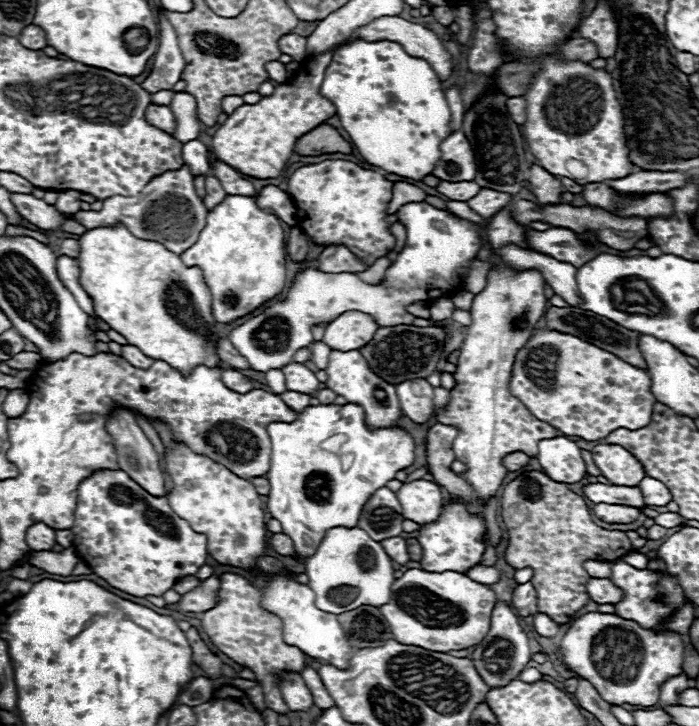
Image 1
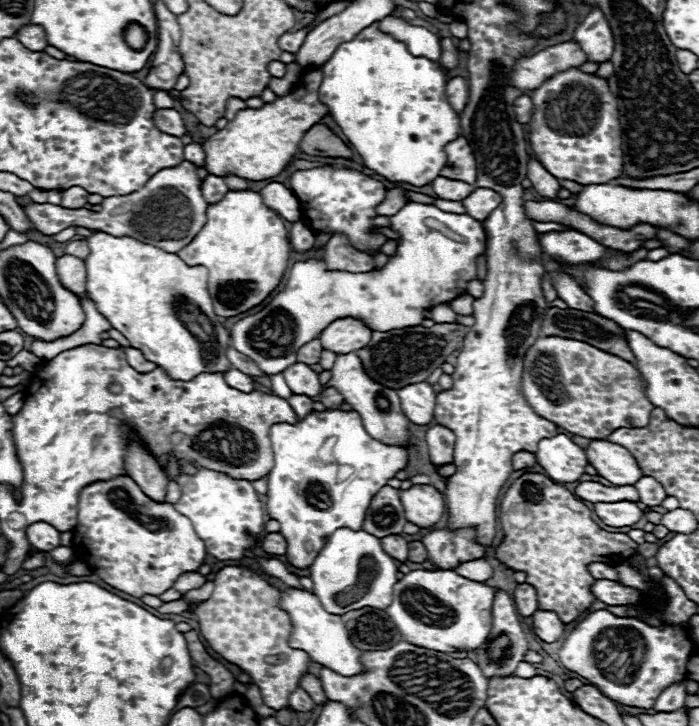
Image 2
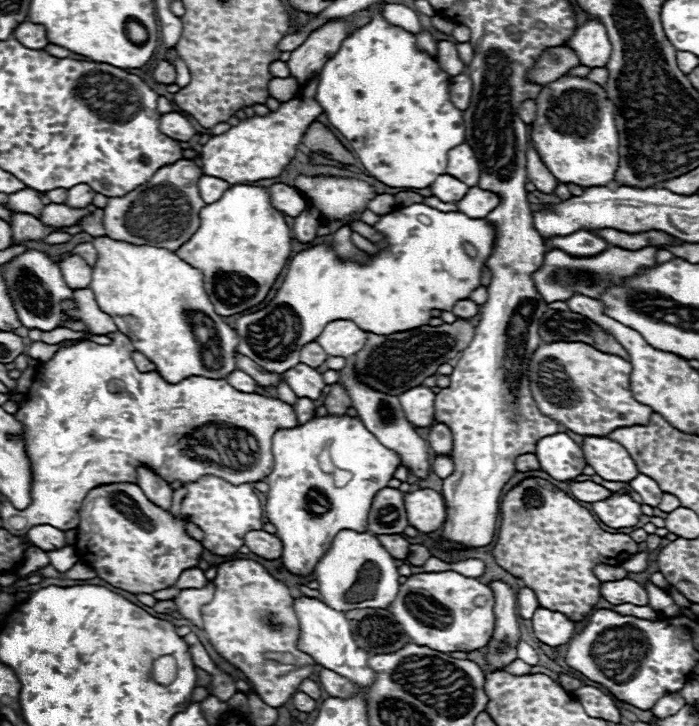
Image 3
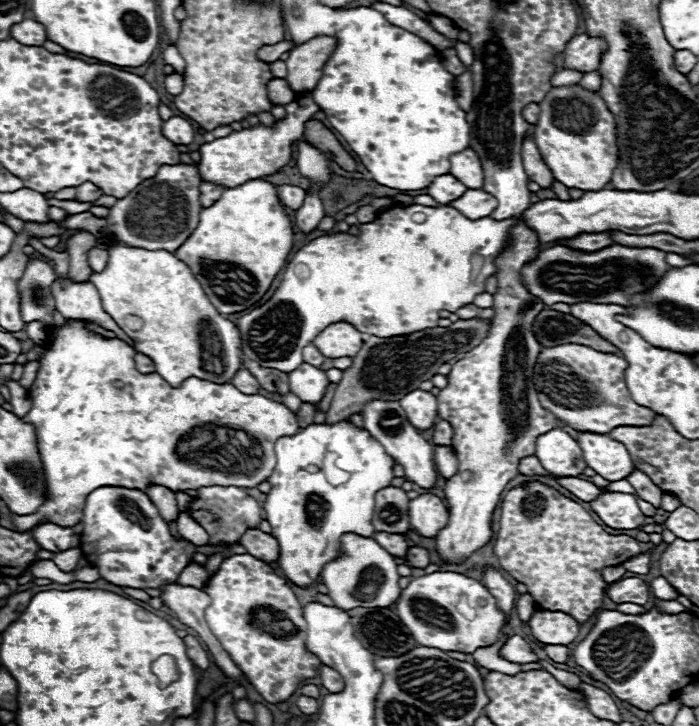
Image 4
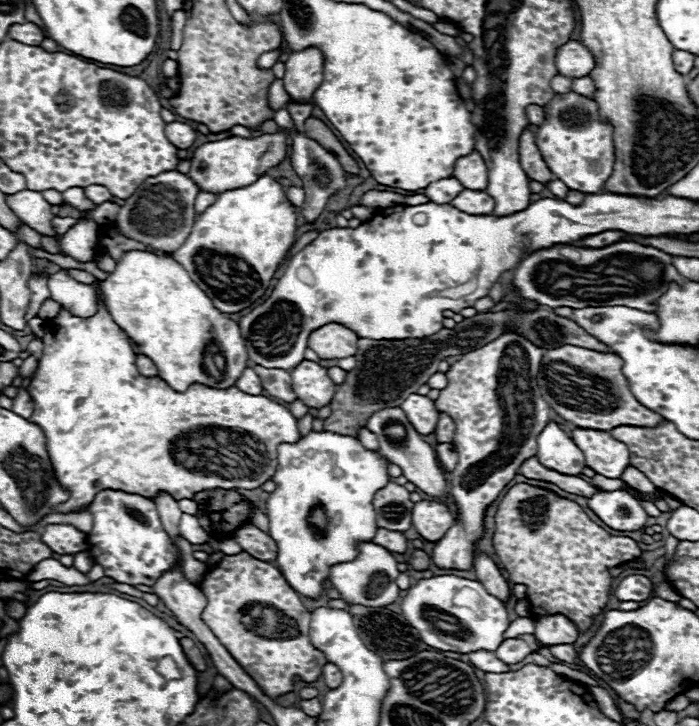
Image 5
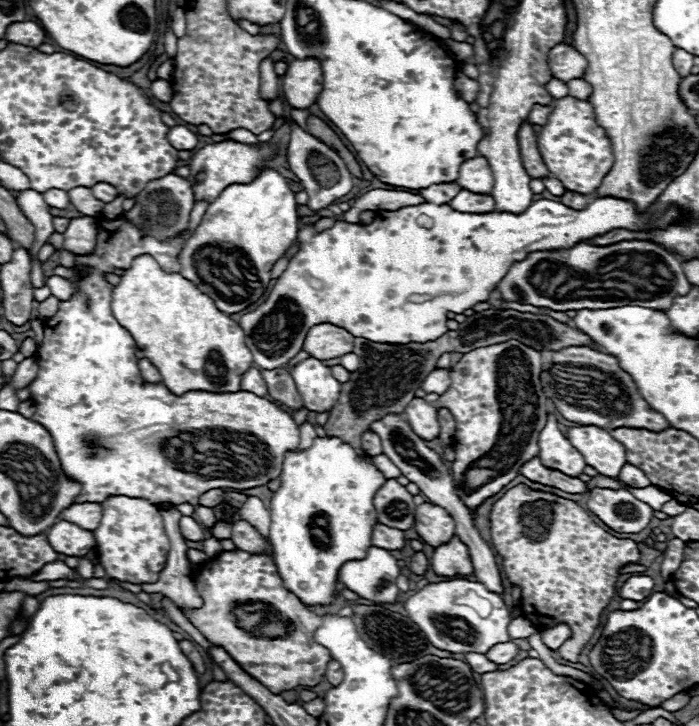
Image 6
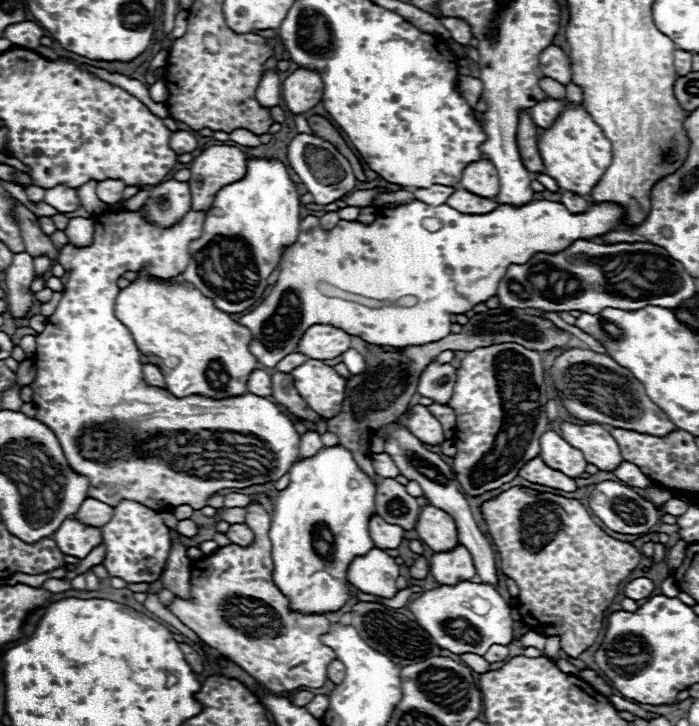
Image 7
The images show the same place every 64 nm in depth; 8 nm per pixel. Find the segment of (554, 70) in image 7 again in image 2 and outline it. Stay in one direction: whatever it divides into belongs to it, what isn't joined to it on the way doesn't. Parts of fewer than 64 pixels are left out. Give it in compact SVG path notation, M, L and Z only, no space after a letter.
M592 10L574 30L574 40L586 50L586 62L606 62L614 52L612 30L600 10Z

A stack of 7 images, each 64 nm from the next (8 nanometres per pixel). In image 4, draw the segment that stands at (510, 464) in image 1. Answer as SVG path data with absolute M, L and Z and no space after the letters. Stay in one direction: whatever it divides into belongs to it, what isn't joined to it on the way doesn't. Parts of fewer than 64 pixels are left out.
M526 456L526 458L522 458L520 464L518 464L518 472L520 472L520 474L526 474L526 476L552 476L552 474L548 474L548 472L542 468L542 464L538 462L536 456Z

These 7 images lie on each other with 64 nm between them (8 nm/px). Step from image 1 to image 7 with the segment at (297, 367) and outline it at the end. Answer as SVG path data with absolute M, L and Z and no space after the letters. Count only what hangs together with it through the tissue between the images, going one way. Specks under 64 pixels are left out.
M306 360L290 374L298 394L316 414L334 418L342 410L348 380L336 374L332 366L326 366L322 360Z

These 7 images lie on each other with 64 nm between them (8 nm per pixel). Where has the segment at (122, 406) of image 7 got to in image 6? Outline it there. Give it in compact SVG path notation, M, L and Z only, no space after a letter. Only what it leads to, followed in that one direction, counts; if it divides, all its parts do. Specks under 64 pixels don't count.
M198 202L190 212L188 228L176 238L162 242L140 232L124 216L98 222L94 252L88 256L74 256L74 268L82 274L82 278L72 280L78 292L70 300L60 302L58 312L44 320L44 340L36 352L38 376L28 386L36 406L32 420L46 426L64 472L82 484L82 492L76 502L104 502L114 494L126 494L128 498L146 498L156 506L162 502L174 502L174 506L184 502L200 506L198 496L214 488L246 490L268 484L282 474L284 454L298 450L300 432L296 422L288 412L262 396L252 392L212 394L202 390L176 396L164 384L148 384L138 372L136 342L132 340L130 332L112 316L110 290L114 286L106 280L106 274L126 270L126 266L130 266L138 254L158 258L162 270L180 272L178 254L182 252L186 238L194 234L194 226L202 222L206 208L208 202Z

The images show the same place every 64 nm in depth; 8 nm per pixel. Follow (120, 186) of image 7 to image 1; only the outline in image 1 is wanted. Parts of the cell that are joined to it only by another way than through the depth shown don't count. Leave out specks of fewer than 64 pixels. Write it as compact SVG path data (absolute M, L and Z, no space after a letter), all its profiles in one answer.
M64 190L58 194L58 202L54 204L60 212L64 214L74 214L80 210L80 204L82 204L82 192L78 190Z

